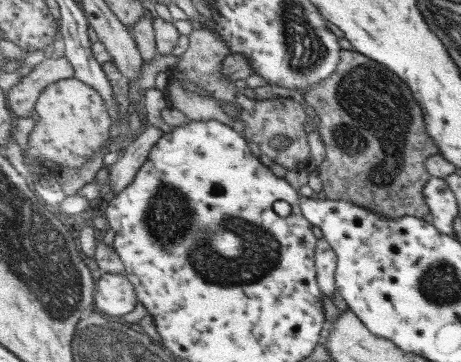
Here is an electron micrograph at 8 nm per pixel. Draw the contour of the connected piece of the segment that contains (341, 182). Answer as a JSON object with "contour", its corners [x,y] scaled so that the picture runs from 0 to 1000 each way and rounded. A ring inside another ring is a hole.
{"contour":[[[744,138],[738,157],[733,188],[718,213],[659,262],[666,287],[685,309],[692,345],[685,378],[703,395],[709,417],[707,439],[690,461],[709,550],[755,552],[842,602],[918,602],[933,588],[918,539],[920,514],[937,492],[920,445],[954,425],[954,412],[926,367],[907,279],[881,227],[822,169],[772,138]]]}

